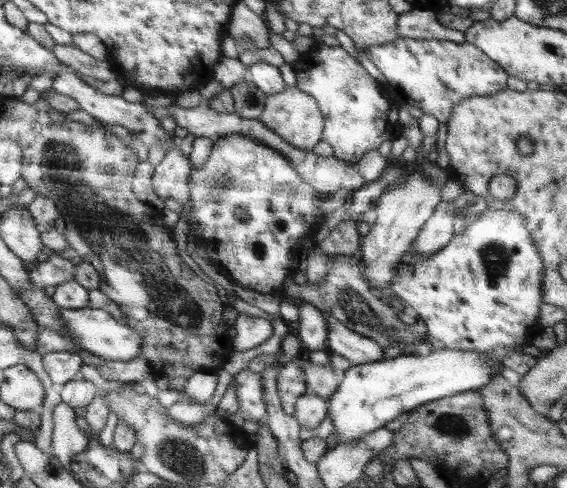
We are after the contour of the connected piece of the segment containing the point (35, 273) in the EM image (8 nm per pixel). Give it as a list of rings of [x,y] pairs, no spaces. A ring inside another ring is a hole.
[[[59,253],[49,256],[30,273],[30,282],[39,289],[45,289],[50,285],[61,285],[71,281],[75,277],[75,266],[70,259],[63,258]]]

